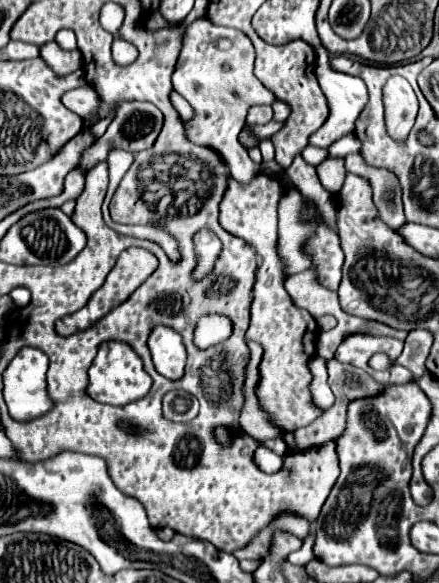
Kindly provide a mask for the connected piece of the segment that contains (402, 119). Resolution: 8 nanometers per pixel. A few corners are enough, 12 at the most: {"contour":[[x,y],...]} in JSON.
{"contour":[[395,75],[383,87],[389,135],[405,139],[419,111],[415,91]]}

